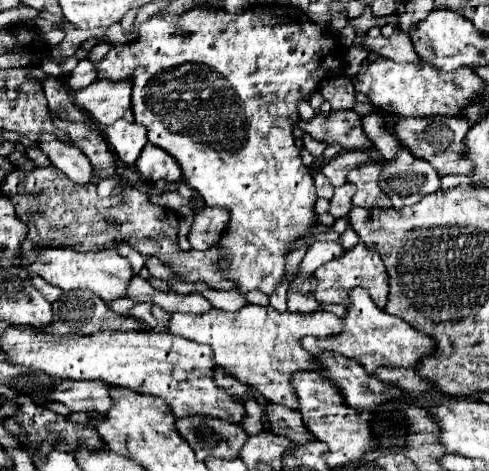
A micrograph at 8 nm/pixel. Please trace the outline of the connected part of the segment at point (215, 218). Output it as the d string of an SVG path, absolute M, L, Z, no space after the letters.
M204 208L200 214L196 214L192 232L188 234L192 248L208 250L216 246L218 236L222 236L222 228L226 228L226 220L230 220L226 208Z

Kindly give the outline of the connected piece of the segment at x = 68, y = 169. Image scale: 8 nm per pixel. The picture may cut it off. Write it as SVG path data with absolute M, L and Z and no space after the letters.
M46 134L46 136L42 136L40 148L42 148L42 152L46 152L50 162L58 170L62 170L72 182L90 184L94 180L92 164L90 164L90 160L86 160L84 152L78 146L68 146L68 144L60 142L58 138Z

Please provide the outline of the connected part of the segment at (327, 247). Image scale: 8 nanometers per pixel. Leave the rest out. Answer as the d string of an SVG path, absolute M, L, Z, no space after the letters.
M316 240L310 248L308 248L308 252L306 252L306 256L304 256L304 260L302 260L302 264L300 264L300 270L304 272L304 274L312 274L312 272L316 272L322 264L326 264L326 262L330 262L330 260L334 260L336 256L342 256L342 254L346 254L346 250L344 250L344 246L340 244L340 242L322 242L322 240Z

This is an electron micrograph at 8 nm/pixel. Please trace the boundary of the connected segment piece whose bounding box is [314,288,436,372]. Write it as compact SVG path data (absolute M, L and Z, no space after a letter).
M354 288L350 292L350 300L352 300L352 304L348 308L348 314L342 318L344 332L338 336L332 336L328 340L318 340L314 346L318 346L324 352L342 354L350 360L356 360L366 368L366 372L374 372L378 366L414 368L414 364L418 364L418 360L434 354L434 350L436 350L434 338L412 328L408 322L380 310L374 304L374 300L370 300L370 294L364 288Z

